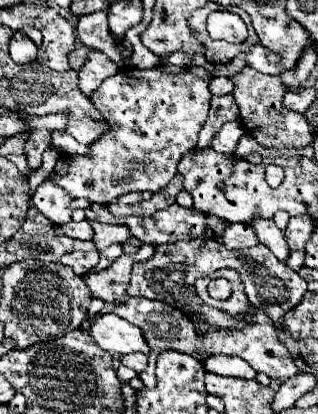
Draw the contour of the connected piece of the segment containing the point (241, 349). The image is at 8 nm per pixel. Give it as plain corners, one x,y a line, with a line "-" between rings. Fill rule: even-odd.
224,268
217,270
210,278
224,277
231,284
233,284
233,292
231,296
225,300
225,302
217,302
213,300
209,294
207,294
207,284
209,284
209,278
199,278
197,281
197,292
199,297
205,304
209,306
217,306
221,310
227,310
229,314
239,314
239,312
247,312
251,314
249,316
249,324
243,328
243,330
233,330
233,332
223,332
223,330
209,330
205,332
203,336
199,336
195,332
195,324
179,310
163,304
163,302
155,302
155,300
145,300
145,298
129,298
127,302
119,304
119,306
113,306
113,312
119,314
121,318
133,322
135,326
139,326
143,330
143,334
147,334
147,342
151,342
151,354
149,354
149,368
139,374
139,378
143,380
143,384
147,388
153,388
155,386
155,358
165,352
165,350
177,350
177,352
183,352
183,354
189,354
193,356
195,360
199,362
205,362
209,356
215,356
215,354
233,354
233,356
241,356
243,360
247,360
257,372
265,372
269,378
281,378
281,380
287,380
291,376
295,376
299,370
297,366
291,362
291,354
289,350
279,342
277,338
277,330
273,326
273,322
263,314
263,312
257,312
249,306
247,302
247,296
243,292
243,284
239,280
239,274
231,268
-
261,336
263,336
263,346
261,346

